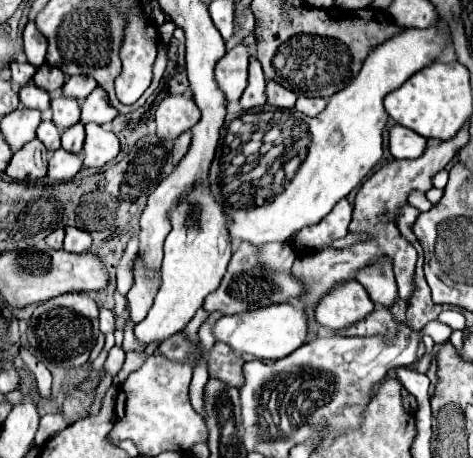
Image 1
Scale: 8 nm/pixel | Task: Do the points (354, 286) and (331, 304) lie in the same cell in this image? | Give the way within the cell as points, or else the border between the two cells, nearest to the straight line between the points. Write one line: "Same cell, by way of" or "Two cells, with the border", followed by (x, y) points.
Same cell, by way of (342, 297)

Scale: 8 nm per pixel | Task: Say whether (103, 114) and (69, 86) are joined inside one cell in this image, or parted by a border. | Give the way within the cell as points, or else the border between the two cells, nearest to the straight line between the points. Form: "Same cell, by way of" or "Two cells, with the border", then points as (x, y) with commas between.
Two cells, with the border (81, 102), (84, 101), (84, 99), (86, 99), (86, 97), (88, 97), (88, 95), (90, 95), (90, 93), (92, 93), (92, 91), (98, 86)

